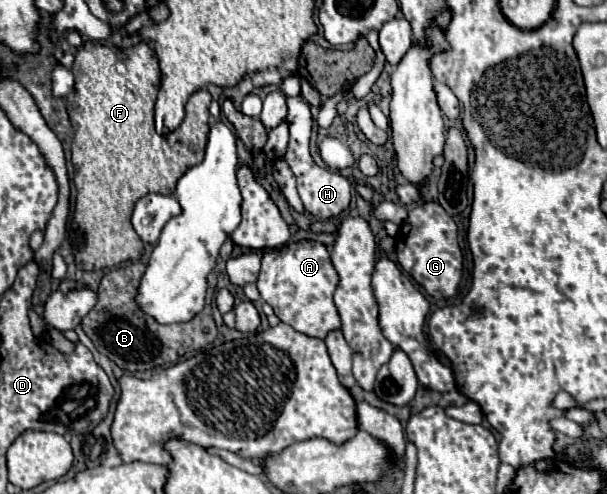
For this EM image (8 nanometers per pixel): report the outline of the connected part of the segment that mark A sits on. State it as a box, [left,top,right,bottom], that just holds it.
[256,241,340,339]

